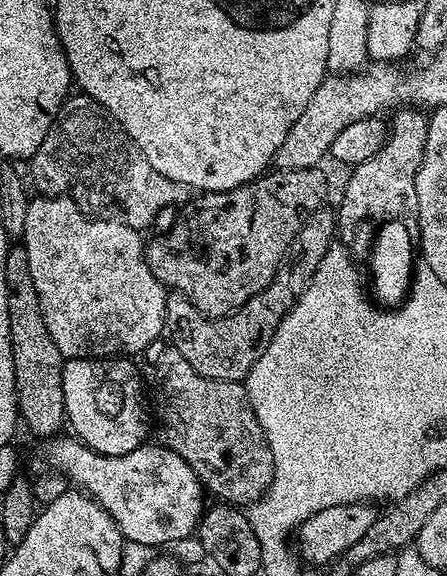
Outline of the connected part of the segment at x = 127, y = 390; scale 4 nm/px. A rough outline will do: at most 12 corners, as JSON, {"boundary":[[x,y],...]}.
{"boundary":[[71,358],[72,433],[101,455],[144,445],[151,416],[130,359]]}

